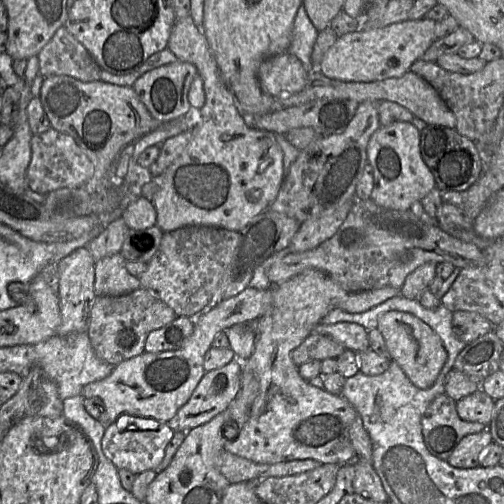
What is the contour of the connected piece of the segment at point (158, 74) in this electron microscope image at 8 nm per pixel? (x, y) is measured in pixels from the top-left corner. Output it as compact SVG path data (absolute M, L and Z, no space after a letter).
M177 61L147 71L135 81L132 88L158 122L170 123L190 114L188 93L197 75L197 68L193 64Z

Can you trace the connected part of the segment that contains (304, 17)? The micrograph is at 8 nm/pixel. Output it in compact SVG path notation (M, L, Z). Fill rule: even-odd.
M302 4L294 21L292 40L288 52L295 55L302 62L308 73L317 70L312 63L311 54L318 33L319 31L313 25Z

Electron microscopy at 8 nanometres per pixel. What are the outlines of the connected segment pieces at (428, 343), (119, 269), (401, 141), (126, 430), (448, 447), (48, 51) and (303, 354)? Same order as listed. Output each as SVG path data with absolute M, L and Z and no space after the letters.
M388 311L378 318L377 329L381 332L391 361L397 362L409 380L420 389L429 389L436 381L447 360L447 351L437 333L417 316L401 311Z
M121 253L95 262L94 291L96 296L122 296L140 287L140 279L127 271L126 260Z
M404 121L380 127L371 136L367 145L367 159L374 173L370 199L377 205L406 211L436 188L434 176L421 156L420 134L411 122Z
M123 414L113 423L106 425L101 446L104 455L117 469L126 469L137 475L147 470L155 470L160 465L174 433L169 424L154 418Z
M446 394L434 398L421 419L421 425L428 451L446 461L463 437L487 429L482 423L462 420L456 401Z
M64 26L55 32L37 58L43 77L66 75L83 82L100 80L102 68Z
M311 333L296 349L292 352L292 360L299 367L301 364L312 360L325 360L328 358L337 359L346 348L333 339Z

